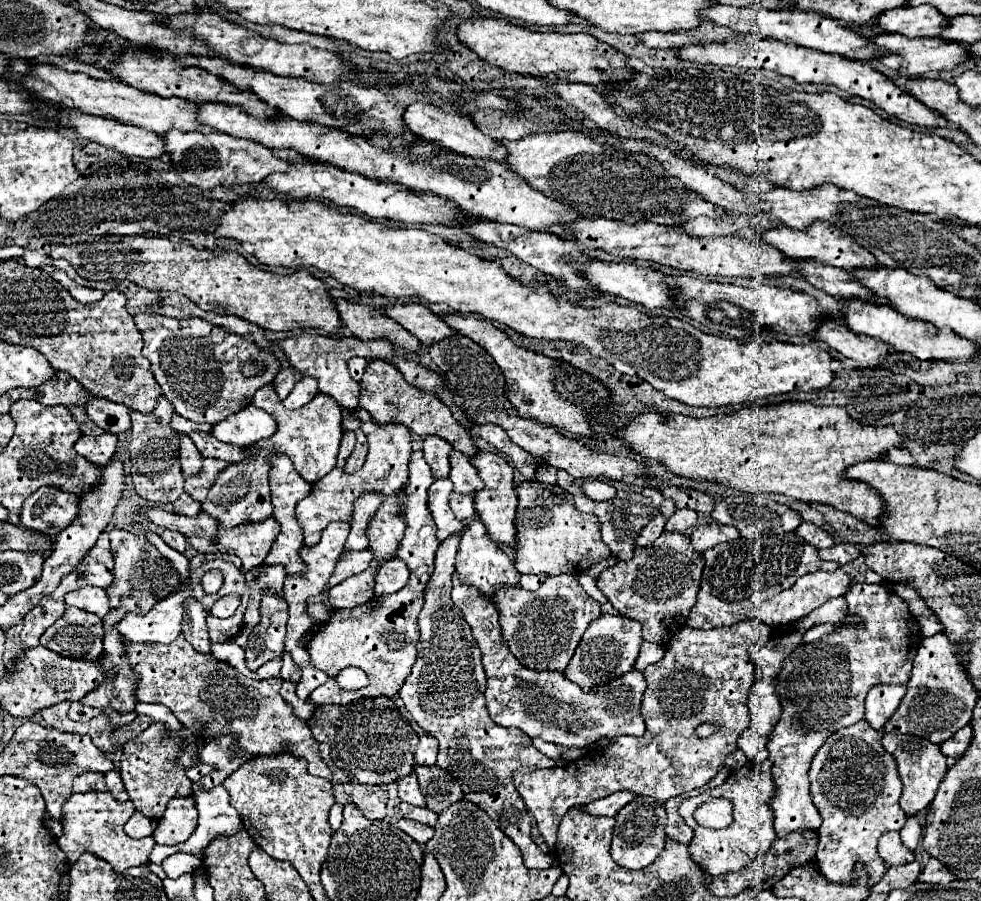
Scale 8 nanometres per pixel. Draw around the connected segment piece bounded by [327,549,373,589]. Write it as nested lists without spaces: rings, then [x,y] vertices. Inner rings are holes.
[[[365,549],[365,551],[353,551],[351,557],[345,555],[343,559],[339,559],[339,563],[337,563],[337,567],[335,567],[335,571],[333,571],[333,575],[331,575],[329,583],[327,583],[327,589],[341,583],[345,577],[351,577],[351,575],[357,575],[357,573],[365,571],[371,565],[369,563],[371,557],[373,555],[369,553],[369,549]]]

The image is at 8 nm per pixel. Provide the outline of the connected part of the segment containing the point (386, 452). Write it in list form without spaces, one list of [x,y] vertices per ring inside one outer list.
[[[357,409],[357,419],[361,421],[361,431],[367,435],[369,441],[369,453],[363,463],[363,467],[355,473],[345,473],[343,465],[345,459],[351,453],[351,447],[355,445],[355,433],[343,431],[337,465],[327,473],[319,483],[313,483],[311,493],[297,503],[297,521],[303,529],[303,541],[305,545],[317,545],[321,539],[323,529],[333,521],[351,521],[351,507],[353,501],[367,491],[381,491],[385,495],[395,495],[397,491],[403,491],[407,485],[407,461],[411,457],[411,433],[407,427],[401,427],[399,423],[377,423],[365,409]]]

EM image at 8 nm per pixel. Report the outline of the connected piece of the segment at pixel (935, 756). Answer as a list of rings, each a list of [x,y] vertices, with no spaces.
[[[885,733],[883,735],[883,747],[895,757],[899,767],[899,777],[903,781],[903,795],[901,795],[901,809],[907,815],[917,815],[923,811],[935,797],[935,791],[945,777],[947,771],[947,759],[939,751],[939,745],[933,745],[931,741],[915,735],[897,735],[897,733]]]

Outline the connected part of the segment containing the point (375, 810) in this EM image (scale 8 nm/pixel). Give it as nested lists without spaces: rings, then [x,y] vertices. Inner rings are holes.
[[[319,743],[321,757],[327,761],[329,769],[333,771],[333,797],[335,803],[341,805],[357,805],[367,819],[383,819],[385,817],[385,803],[387,803],[387,791],[379,785],[363,785],[355,779],[355,775],[339,769],[333,765],[329,757],[329,745]]]

